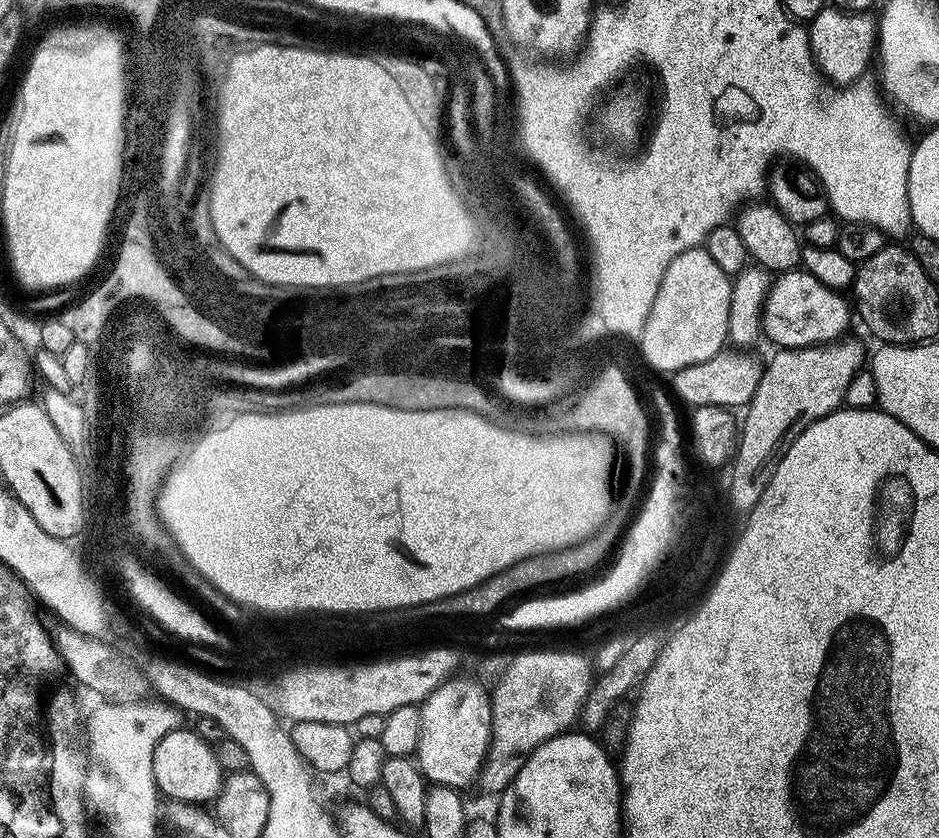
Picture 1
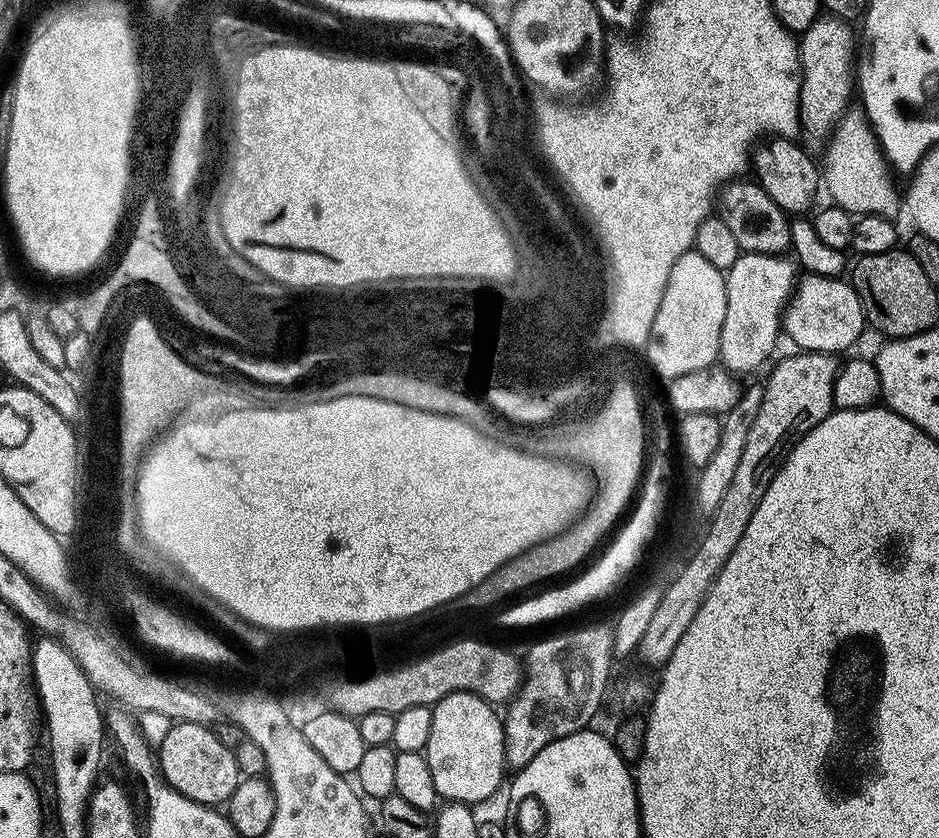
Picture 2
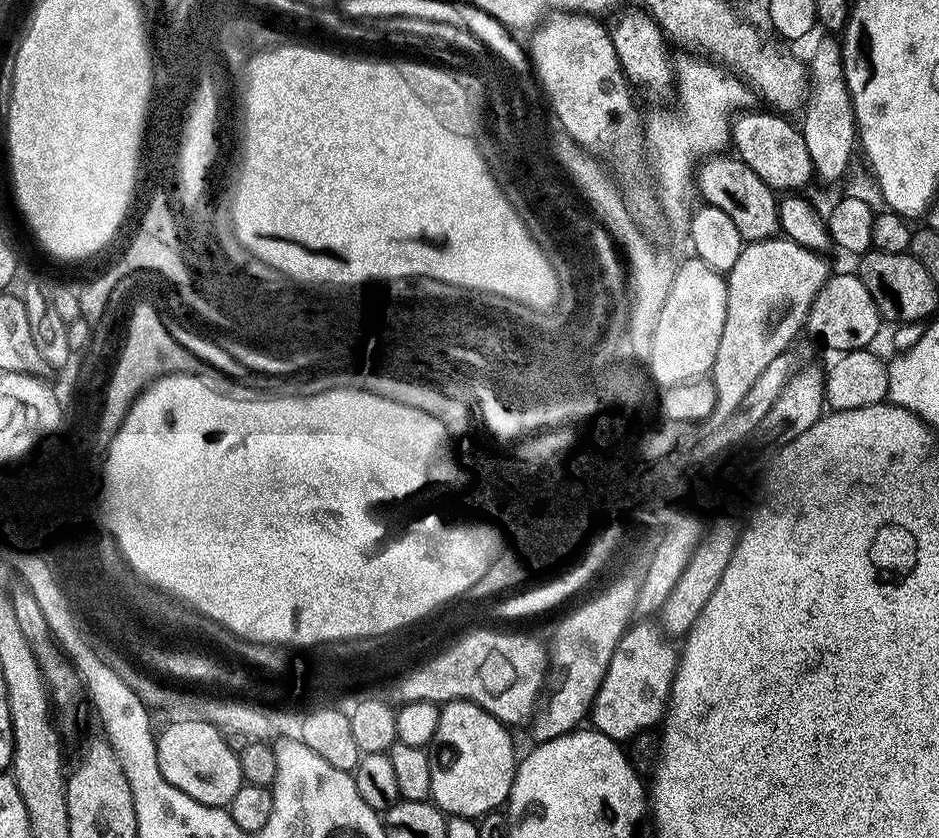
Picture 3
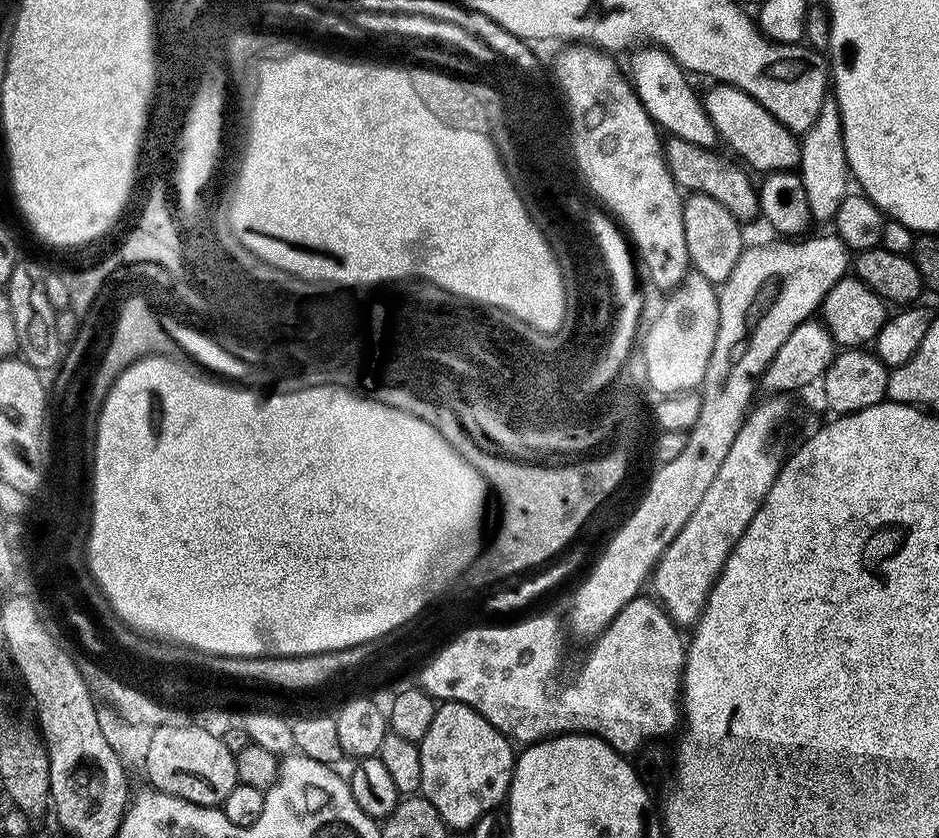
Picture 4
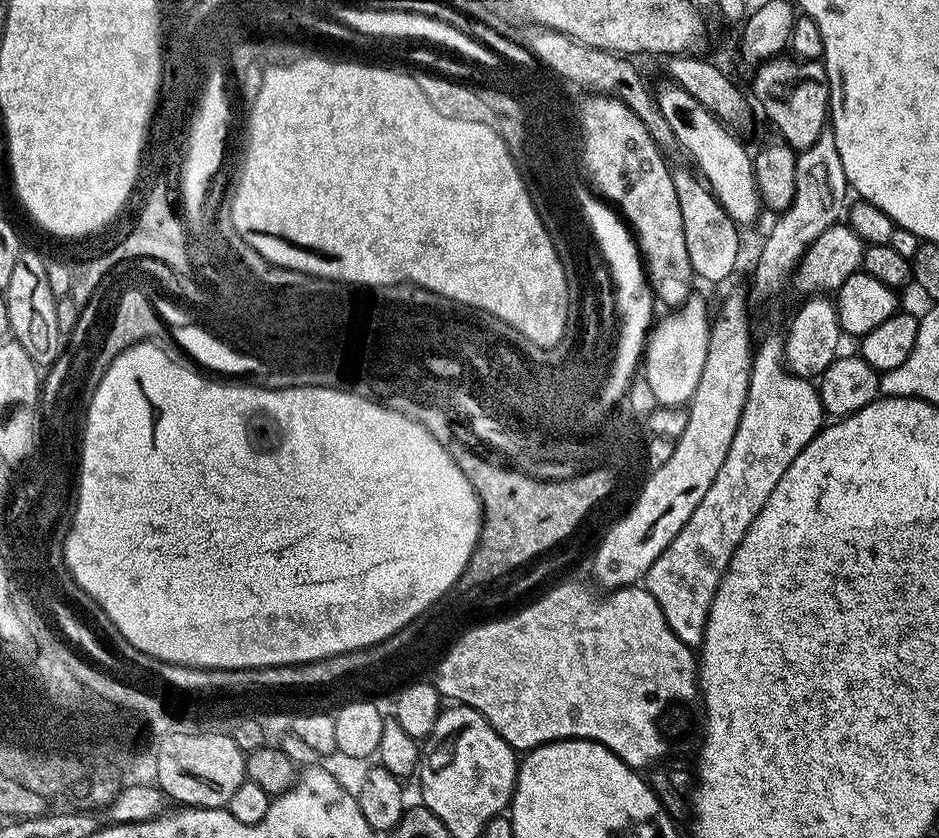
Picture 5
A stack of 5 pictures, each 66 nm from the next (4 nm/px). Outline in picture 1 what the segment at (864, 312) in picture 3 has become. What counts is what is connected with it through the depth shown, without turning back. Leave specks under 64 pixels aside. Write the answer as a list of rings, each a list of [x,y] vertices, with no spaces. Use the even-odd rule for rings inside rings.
[[[795,270],[791,272],[782,272],[779,273],[771,281],[771,284],[768,288],[768,293],[765,294],[763,312],[760,314],[760,326],[765,337],[772,339],[777,349],[783,350],[786,348],[809,348],[810,346],[814,346],[815,344],[829,344],[832,340],[839,340],[841,337],[845,335],[844,332],[848,328],[848,312],[850,316],[850,304],[843,300],[841,293],[834,288],[827,288],[826,286],[822,286],[822,282],[818,282],[818,278],[814,278],[814,274],[810,274],[809,272],[803,270]]]

